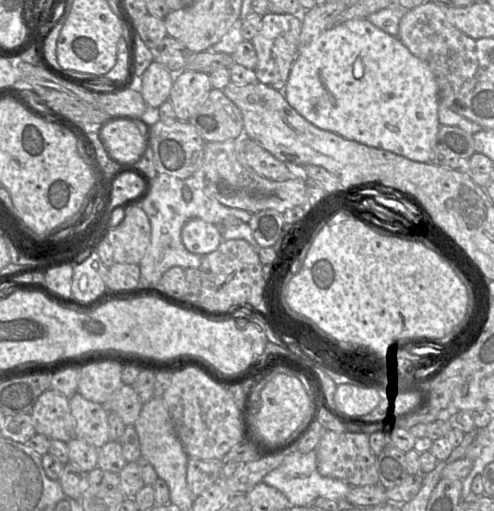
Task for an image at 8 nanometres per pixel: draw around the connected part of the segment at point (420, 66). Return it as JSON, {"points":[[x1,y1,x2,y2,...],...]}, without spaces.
{"points":[[356,18,337,23,323,31,307,46,302,46,292,67,282,92,292,108,316,127,337,133,346,139,354,140,369,147,380,148,401,155,410,160,431,163,434,142,440,128,438,119,439,89,435,76,427,63,415,56,399,39,376,27,367,18]]}

